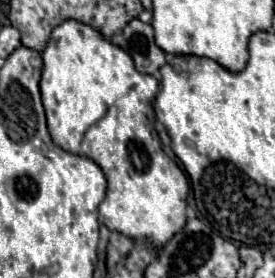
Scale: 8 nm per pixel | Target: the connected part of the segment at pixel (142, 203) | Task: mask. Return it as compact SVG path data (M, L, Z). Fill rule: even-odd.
M65 20L51 34L49 46L43 52L41 96L47 112L47 126L53 142L65 152L91 158L103 170L109 186L107 196L99 206L99 222L109 230L139 238L159 252L187 222L189 182L183 170L161 150L155 132L155 114L151 100L159 90L159 80L139 72L131 56L119 46L107 42L95 28L77 20Z

